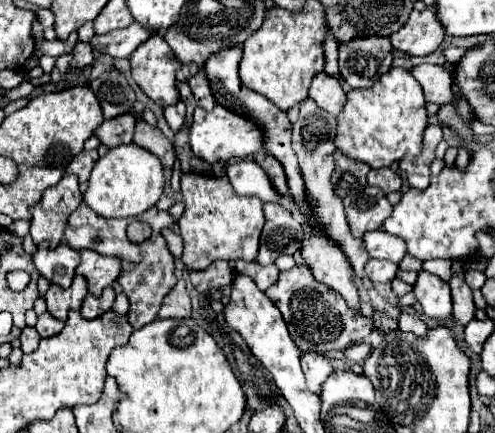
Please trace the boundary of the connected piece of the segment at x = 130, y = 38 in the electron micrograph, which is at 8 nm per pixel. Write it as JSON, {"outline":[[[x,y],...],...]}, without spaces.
{"outline":[[[132,23],[130,27],[126,29],[120,29],[120,31],[110,31],[106,35],[96,35],[92,37],[90,45],[94,49],[100,49],[102,53],[106,55],[112,55],[112,57],[130,57],[132,51],[148,41],[150,37],[158,35],[160,31],[158,29],[148,29],[148,27],[142,27],[140,23]]]}

